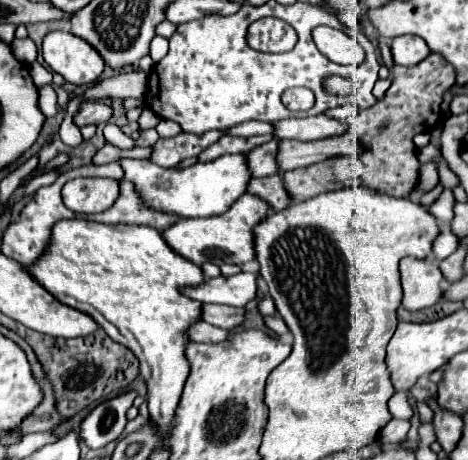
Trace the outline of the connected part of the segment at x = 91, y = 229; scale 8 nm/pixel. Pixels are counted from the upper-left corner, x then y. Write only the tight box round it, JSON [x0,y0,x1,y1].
[28,220,204,436]

